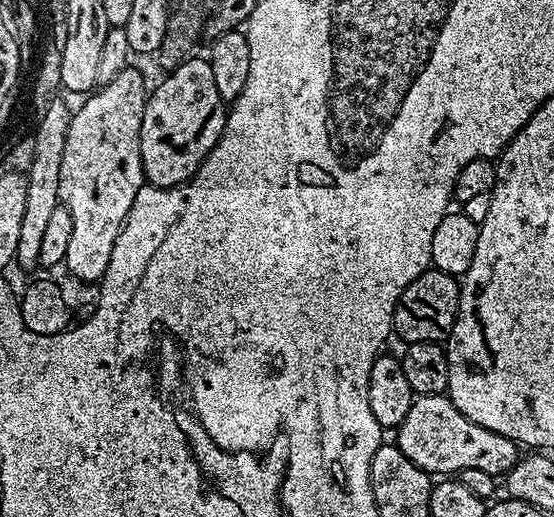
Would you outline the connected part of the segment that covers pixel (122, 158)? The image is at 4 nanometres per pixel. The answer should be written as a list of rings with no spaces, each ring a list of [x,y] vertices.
[[[126,66],[110,82],[96,87],[95,91],[84,99],[87,101],[71,113],[65,138],[65,154],[61,154],[59,187],[60,205],[67,208],[69,216],[73,218],[73,234],[69,234],[65,268],[87,284],[94,285],[102,281],[109,266],[109,258],[113,258],[113,246],[133,206],[133,198],[137,198],[137,190],[145,184],[141,162],[141,118],[145,114],[148,95],[149,84],[143,81],[142,74],[133,66]]]

